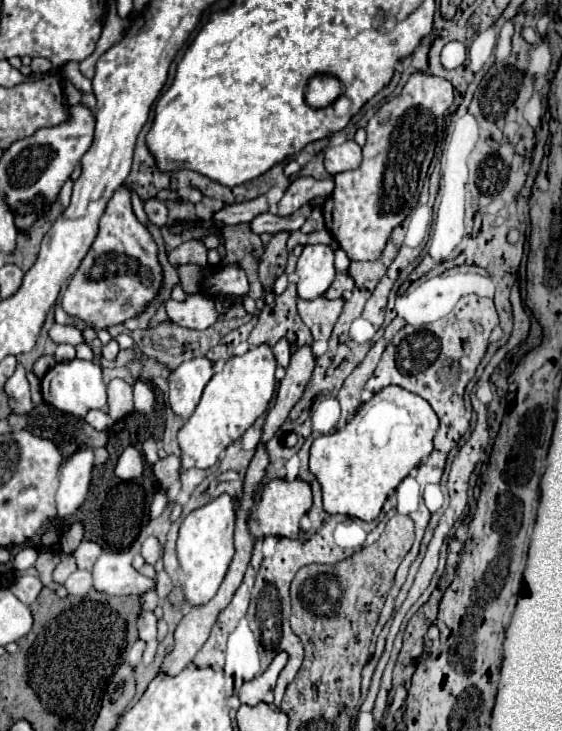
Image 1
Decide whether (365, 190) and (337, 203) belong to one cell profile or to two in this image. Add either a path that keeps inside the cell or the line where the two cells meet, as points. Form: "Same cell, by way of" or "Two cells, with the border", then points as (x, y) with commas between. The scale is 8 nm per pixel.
Same cell, by way of (355, 203)

